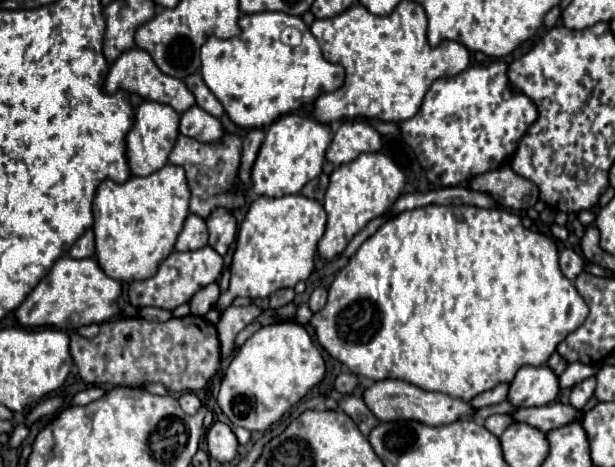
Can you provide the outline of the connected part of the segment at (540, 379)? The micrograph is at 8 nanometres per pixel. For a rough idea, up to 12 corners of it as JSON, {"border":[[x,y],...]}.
{"border":[[523,366],[509,388],[519,408],[549,404],[559,378],[549,366]]}

